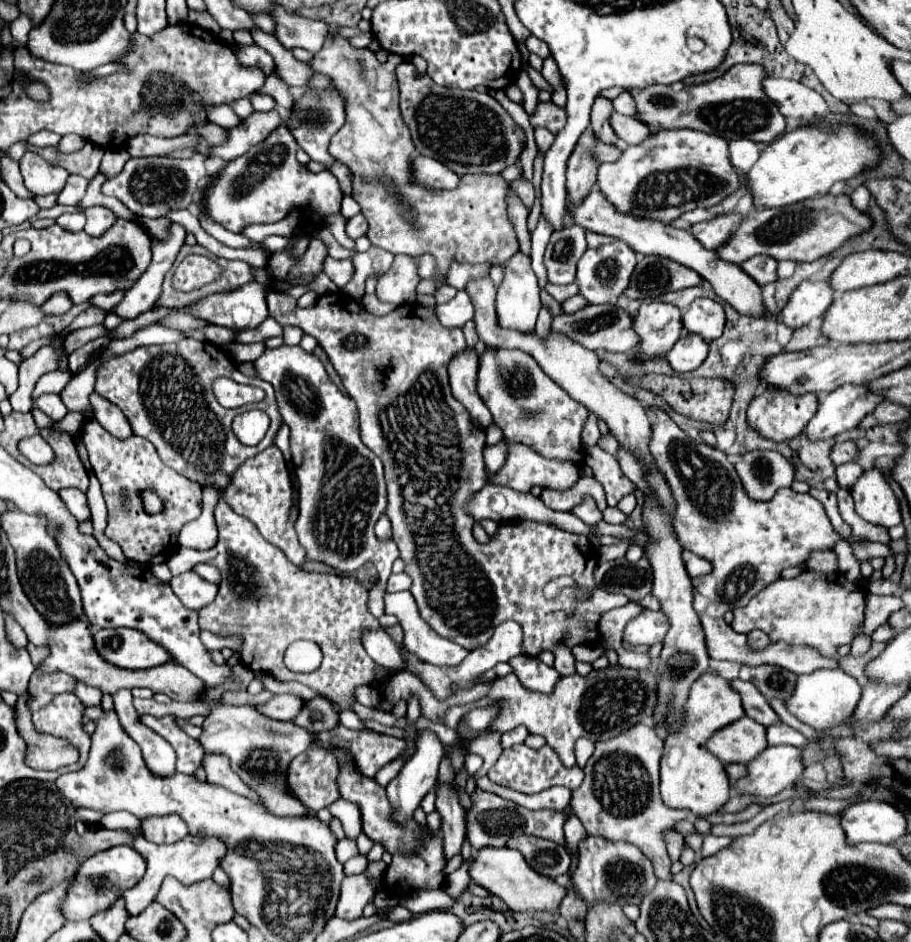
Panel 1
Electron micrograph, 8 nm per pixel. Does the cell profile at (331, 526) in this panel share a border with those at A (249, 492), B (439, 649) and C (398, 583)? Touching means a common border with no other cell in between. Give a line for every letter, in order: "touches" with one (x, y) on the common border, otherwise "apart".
A: touches (300, 543)
B: touches (383, 602)
C: touches (385, 583)

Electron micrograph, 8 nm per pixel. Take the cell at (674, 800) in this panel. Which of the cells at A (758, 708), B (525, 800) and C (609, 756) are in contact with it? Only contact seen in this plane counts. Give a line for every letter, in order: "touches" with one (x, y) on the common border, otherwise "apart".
A: touches (738, 696)
B: apart
C: touches (659, 790)

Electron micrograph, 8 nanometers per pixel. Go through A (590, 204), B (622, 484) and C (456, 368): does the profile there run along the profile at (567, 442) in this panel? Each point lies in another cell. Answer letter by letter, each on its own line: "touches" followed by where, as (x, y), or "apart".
A: apart
B: touches (585, 456)
C: touches (486, 406)

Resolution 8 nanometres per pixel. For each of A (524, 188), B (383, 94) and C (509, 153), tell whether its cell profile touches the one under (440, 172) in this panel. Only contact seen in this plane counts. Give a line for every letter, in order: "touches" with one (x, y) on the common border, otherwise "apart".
A: apart
B: touches (426, 185)
C: touches (441, 163)

